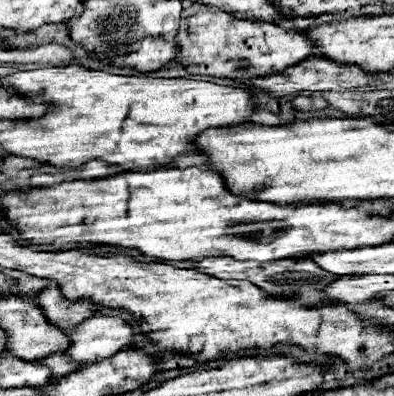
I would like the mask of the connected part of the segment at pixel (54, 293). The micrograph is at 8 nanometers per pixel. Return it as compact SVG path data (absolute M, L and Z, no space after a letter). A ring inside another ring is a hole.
M51 281L39 295L37 305L43 309L47 319L61 327L65 333L71 333L79 323L99 313L97 305L91 299L63 299L63 293L55 281Z

